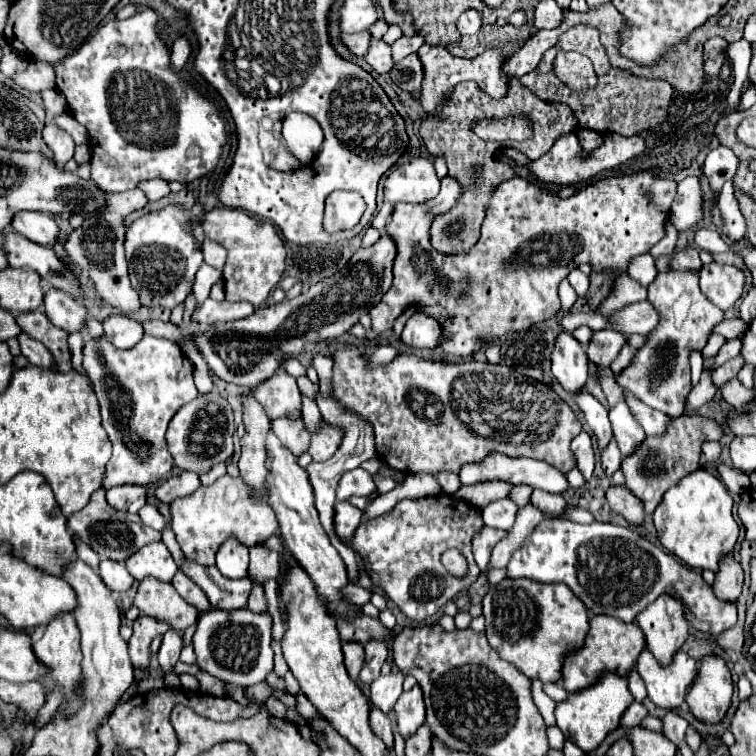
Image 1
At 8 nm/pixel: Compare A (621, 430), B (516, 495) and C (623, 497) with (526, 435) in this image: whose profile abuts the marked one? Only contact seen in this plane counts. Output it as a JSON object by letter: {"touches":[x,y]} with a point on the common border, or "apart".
{"A":"apart","B":"apart","C":"apart"}

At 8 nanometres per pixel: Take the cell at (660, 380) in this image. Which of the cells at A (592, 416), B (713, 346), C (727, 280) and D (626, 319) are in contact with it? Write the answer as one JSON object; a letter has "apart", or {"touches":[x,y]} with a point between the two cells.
{"A":"apart","B":{"touches":[706,342]},"C":{"touches":[704,294]},"D":{"touches":[660,318]}}

